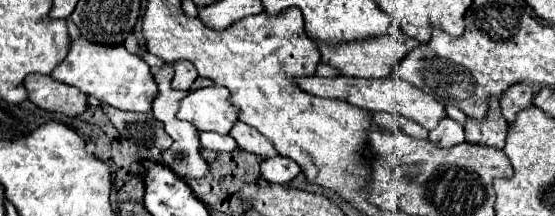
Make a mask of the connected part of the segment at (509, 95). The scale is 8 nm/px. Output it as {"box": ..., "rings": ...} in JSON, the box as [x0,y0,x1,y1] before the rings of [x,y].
{"box":[499,84,535,122],"rings":[[[511,84],[507,86],[507,90],[503,90],[503,96],[499,98],[501,104],[501,114],[507,122],[515,120],[515,114],[527,106],[533,104],[533,96],[535,96],[535,86],[531,84]]]}

